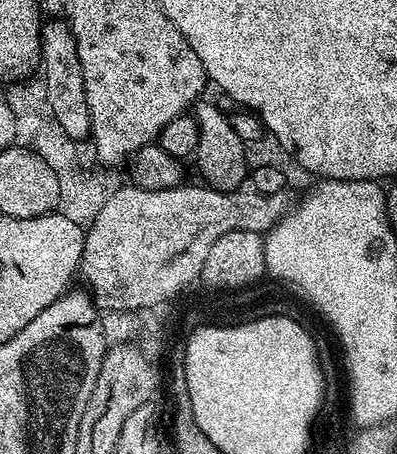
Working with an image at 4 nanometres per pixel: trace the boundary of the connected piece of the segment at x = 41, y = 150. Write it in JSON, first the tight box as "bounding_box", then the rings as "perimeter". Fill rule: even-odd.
{"bounding_box":[32,112,120,227],"perimeter":[[[50,112],[50,119],[46,119],[46,123],[50,123],[50,127],[46,127],[46,135],[38,135],[38,143],[32,149],[56,174],[60,188],[59,214],[83,227],[89,226],[108,198],[115,193],[120,185],[119,180],[115,179],[108,167],[99,162],[98,154],[89,140],[72,139],[64,133],[56,120],[56,113]]]}

